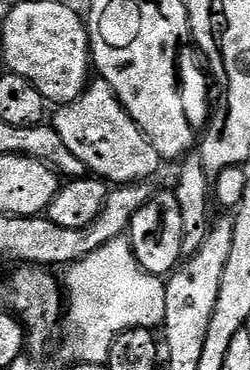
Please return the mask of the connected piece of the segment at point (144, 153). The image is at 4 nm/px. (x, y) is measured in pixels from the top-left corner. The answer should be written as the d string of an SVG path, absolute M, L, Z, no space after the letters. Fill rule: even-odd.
M101 77L95 78L87 86L83 95L71 103L63 103L57 108L58 111L52 115L52 126L56 133L60 133L64 145L84 161L87 172L110 185L125 185L127 183L141 183L153 180L153 175L164 166L162 156L156 153L156 149L146 139L144 132L135 125L132 117L122 107L122 102L116 97L116 93Z

